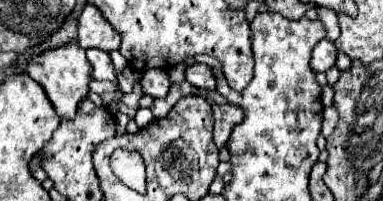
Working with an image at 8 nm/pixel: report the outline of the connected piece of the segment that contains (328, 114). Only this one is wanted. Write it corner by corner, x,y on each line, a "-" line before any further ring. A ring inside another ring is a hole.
327,107
325,109
325,117
323,117
323,129
321,129
321,133
325,137
329,137
331,131
335,129
335,123
337,123
337,111
335,111
335,107

